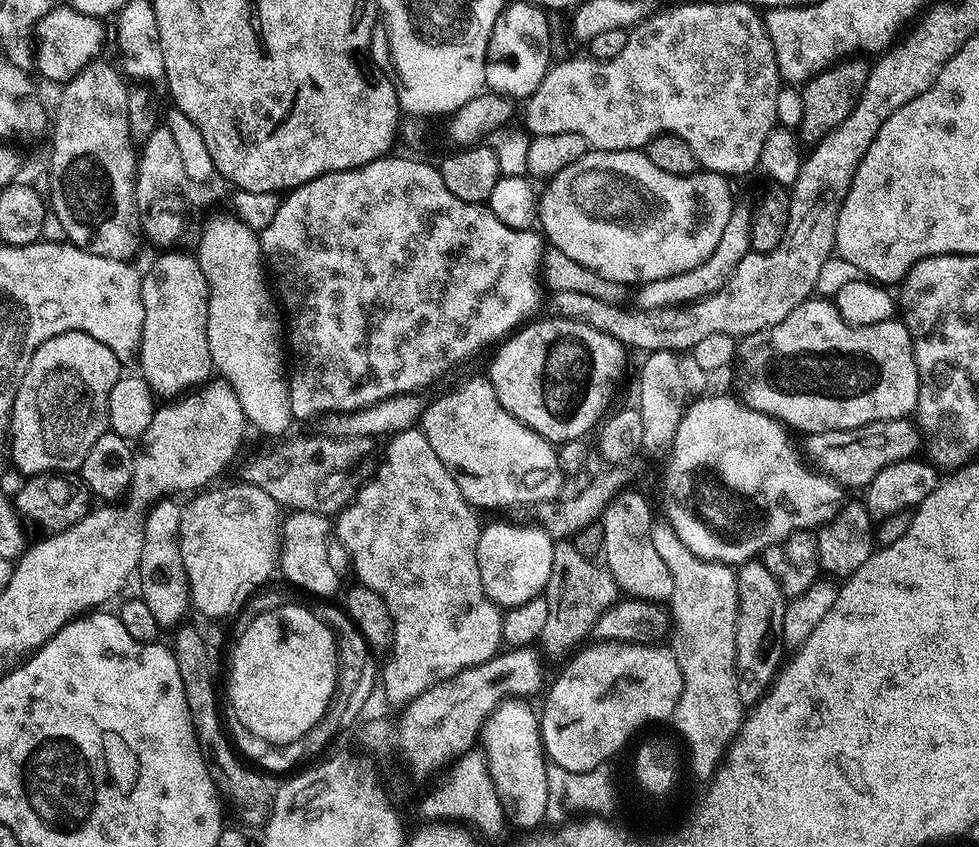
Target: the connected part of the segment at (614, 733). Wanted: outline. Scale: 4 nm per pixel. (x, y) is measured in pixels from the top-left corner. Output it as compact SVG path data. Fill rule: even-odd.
M631 642L611 643L589 643L581 647L575 653L577 656L565 666L564 673L553 682L552 689L544 700L544 709L539 709L540 740L544 744L547 759L564 772L595 773L601 766L608 764L607 760L615 752L623 750L624 743L643 724L648 724L651 720L671 721L682 694L682 670L671 647Z

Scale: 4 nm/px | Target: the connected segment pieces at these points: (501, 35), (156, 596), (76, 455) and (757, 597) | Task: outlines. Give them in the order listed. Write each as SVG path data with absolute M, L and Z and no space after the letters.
M509 3L500 13L490 34L484 59L484 83L499 96L527 98L542 82L553 63L552 28L548 25L549 13L539 3Z
M160 498L160 501L149 510L148 517L142 520L144 537L138 569L139 595L146 602L146 606L150 606L154 618L158 618L161 629L164 630L179 625L183 621L180 619L190 612L188 575L180 553L180 527L184 510L179 503L176 505L172 500L175 499Z
M63 332L46 342L42 342L42 346L38 346L38 350L34 350L34 354L30 358L30 366L26 366L26 374L22 378L22 382L18 386L18 394L14 398L10 421L10 445L12 444L13 460L11 463L14 468L26 477L41 474L72 474L79 470L86 454L90 454L90 446L94 446L94 442L98 442L98 438L102 438L102 434L109 431L108 403L110 402L110 390L114 390L114 382L118 382L121 375L122 365L118 362L114 350L110 350L110 346L98 342L98 338L90 338L90 334Z
M752 566L741 567L736 572L736 589L740 599L740 611L736 613L736 681L740 703L745 706L754 706L771 688L773 680L776 679L782 667L780 659L786 656L784 639L782 639L782 618L786 597L777 573L767 572L764 568L748 567Z

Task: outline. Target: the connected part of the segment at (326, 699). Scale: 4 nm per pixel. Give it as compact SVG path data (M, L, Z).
M284 604L274 606L268 613L255 618L247 627L246 632L235 641L237 644L232 648L232 673L228 676L228 700L231 710L242 720L246 730L250 730L257 741L265 740L268 746L283 746L302 738L327 712L333 696L336 694L338 683L338 641L332 631L316 617L315 611L311 607L303 608L300 604Z

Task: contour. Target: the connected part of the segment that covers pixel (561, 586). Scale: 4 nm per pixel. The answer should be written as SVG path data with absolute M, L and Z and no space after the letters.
M553 543L552 573L542 593L550 615L546 617L546 630L542 630L539 638L546 651L564 652L567 648L583 645L589 639L587 636L591 634L592 627L595 629L604 613L617 603L618 589L614 578L607 567L596 563L595 559L578 554L575 543Z

